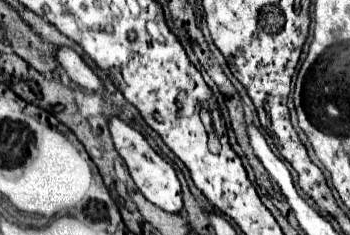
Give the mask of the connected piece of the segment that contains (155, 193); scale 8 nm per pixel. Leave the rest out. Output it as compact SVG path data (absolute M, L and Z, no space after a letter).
M118 117L110 119L110 133L116 145L116 151L122 155L122 159L128 165L128 171L134 179L134 183L138 185L138 189L144 193L144 197L148 201L152 201L154 205L158 205L164 211L180 211L182 209L182 191L180 191L180 181L176 177L176 171L172 169L172 165L168 165L150 145L148 141L130 125L126 125L124 121L120 121Z

